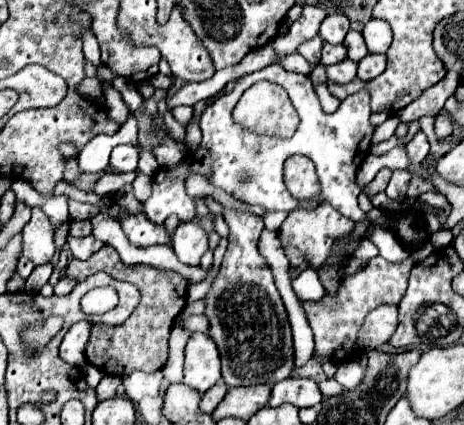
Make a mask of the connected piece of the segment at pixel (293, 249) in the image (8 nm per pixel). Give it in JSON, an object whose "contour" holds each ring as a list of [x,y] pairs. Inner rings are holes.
{"contour":[[[318,202],[314,208],[292,210],[284,220],[284,226],[280,228],[282,248],[286,250],[290,266],[294,268],[292,276],[298,276],[306,268],[318,270],[326,262],[336,236],[346,236],[352,228],[354,228],[354,222],[348,218],[342,218],[342,214],[338,214],[328,202]]]}

